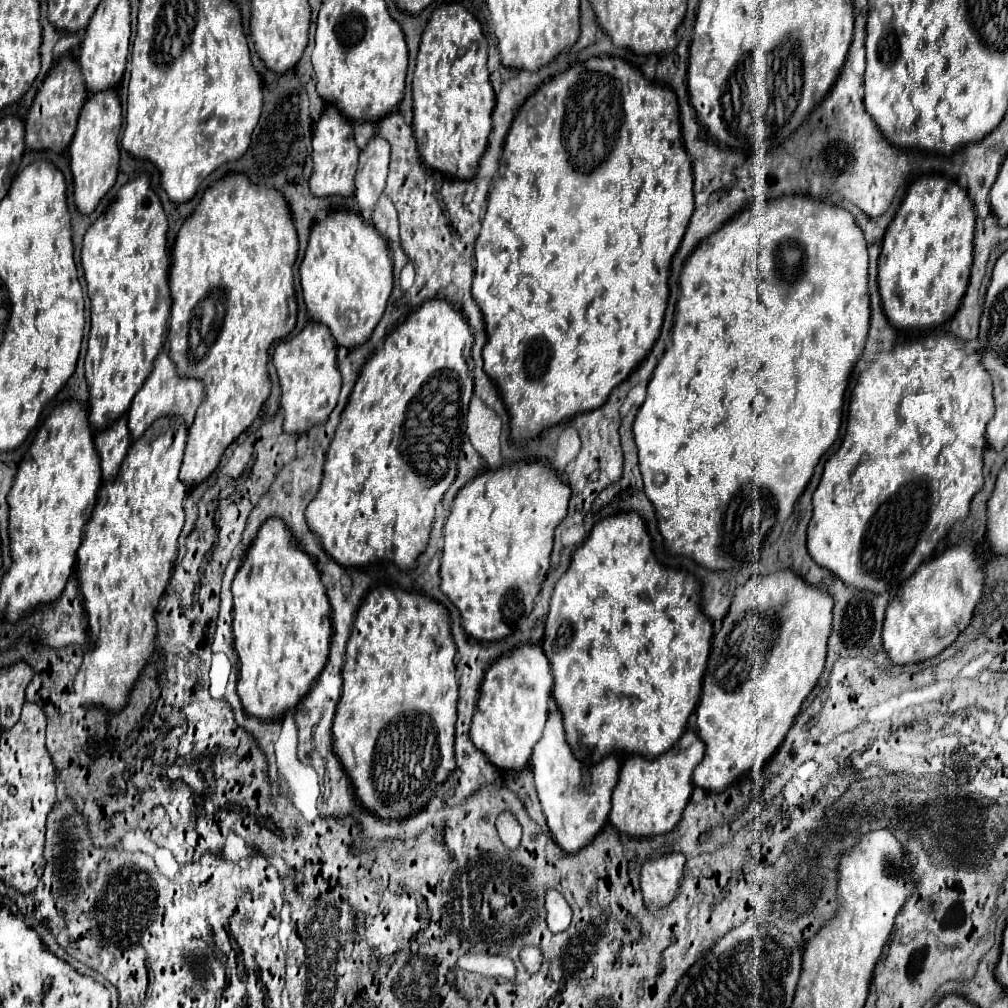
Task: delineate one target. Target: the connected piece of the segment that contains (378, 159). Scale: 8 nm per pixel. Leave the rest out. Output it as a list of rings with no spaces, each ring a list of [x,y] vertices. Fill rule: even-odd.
[[[375,134],[359,154],[359,166],[355,176],[355,198],[359,210],[373,210],[381,196],[389,168],[389,142]]]

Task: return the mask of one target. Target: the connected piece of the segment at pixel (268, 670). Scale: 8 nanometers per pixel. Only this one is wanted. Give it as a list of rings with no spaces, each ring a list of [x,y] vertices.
[[[267,518],[253,544],[249,546],[235,578],[233,578],[233,636],[239,656],[239,684],[243,708],[249,716],[259,720],[281,718],[291,706],[301,702],[301,696],[309,692],[309,686],[317,680],[325,668],[331,644],[331,606],[325,594],[325,584],[317,570],[315,560],[305,554],[289,534],[289,528],[281,518]]]

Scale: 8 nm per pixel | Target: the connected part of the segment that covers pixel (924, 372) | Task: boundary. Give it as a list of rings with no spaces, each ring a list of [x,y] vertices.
[[[929,334],[916,340],[909,340],[903,344],[893,346],[889,352],[875,354],[871,358],[871,364],[865,372],[859,374],[857,386],[851,392],[849,400],[849,418],[847,418],[847,430],[843,436],[843,442],[839,450],[827,460],[821,482],[817,490],[813,492],[813,518],[809,522],[807,532],[807,550],[809,556],[829,572],[833,572],[839,580],[843,580],[847,586],[859,588],[859,590],[871,590],[871,592],[889,592],[899,588],[915,570],[919,564],[931,558],[937,542],[947,534],[947,530],[959,522],[965,520],[969,512],[969,504],[973,496],[983,488],[983,450],[987,446],[985,440],[985,426],[993,418],[995,406],[993,406],[993,386],[991,376],[981,364],[979,352],[969,352],[965,342],[961,342],[957,336],[947,334]]]

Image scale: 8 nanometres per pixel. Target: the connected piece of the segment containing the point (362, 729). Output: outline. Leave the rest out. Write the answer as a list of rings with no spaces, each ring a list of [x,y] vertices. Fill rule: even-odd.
[[[387,584],[377,586],[365,596],[365,602],[357,610],[357,618],[347,642],[345,664],[343,664],[343,694],[337,706],[335,722],[333,722],[333,750],[339,756],[347,776],[355,786],[355,794],[365,808],[373,808],[379,818],[387,820],[401,820],[407,818],[433,798],[437,786],[453,772],[455,768],[455,754],[453,754],[453,736],[455,736],[455,720],[457,720],[457,678],[455,678],[455,646],[451,636],[451,616],[443,604],[437,604],[431,596],[423,592],[405,592],[401,588],[393,588]]]

